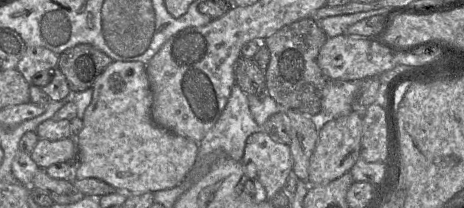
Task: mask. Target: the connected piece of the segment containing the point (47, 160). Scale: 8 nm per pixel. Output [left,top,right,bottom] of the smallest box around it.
[30,137,76,169]

